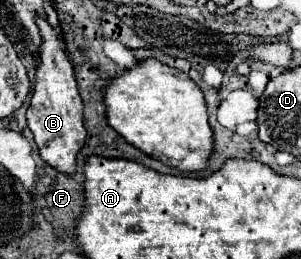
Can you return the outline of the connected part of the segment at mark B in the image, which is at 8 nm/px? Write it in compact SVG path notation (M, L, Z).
M45 17L37 21L43 43L39 65L35 73L35 89L31 97L31 105L27 109L27 123L39 147L39 155L45 163L55 167L57 171L65 171L69 175L75 173L77 153L85 143L85 127L83 127L83 101L77 91L77 81L73 75L73 65L65 53L65 45L61 41L59 29L53 27Z

